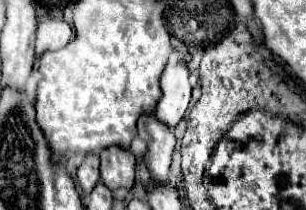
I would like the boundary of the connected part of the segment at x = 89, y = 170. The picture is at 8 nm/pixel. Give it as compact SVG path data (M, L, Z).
M87 155L77 169L77 181L83 187L83 191L91 191L95 183L99 181L99 155Z

